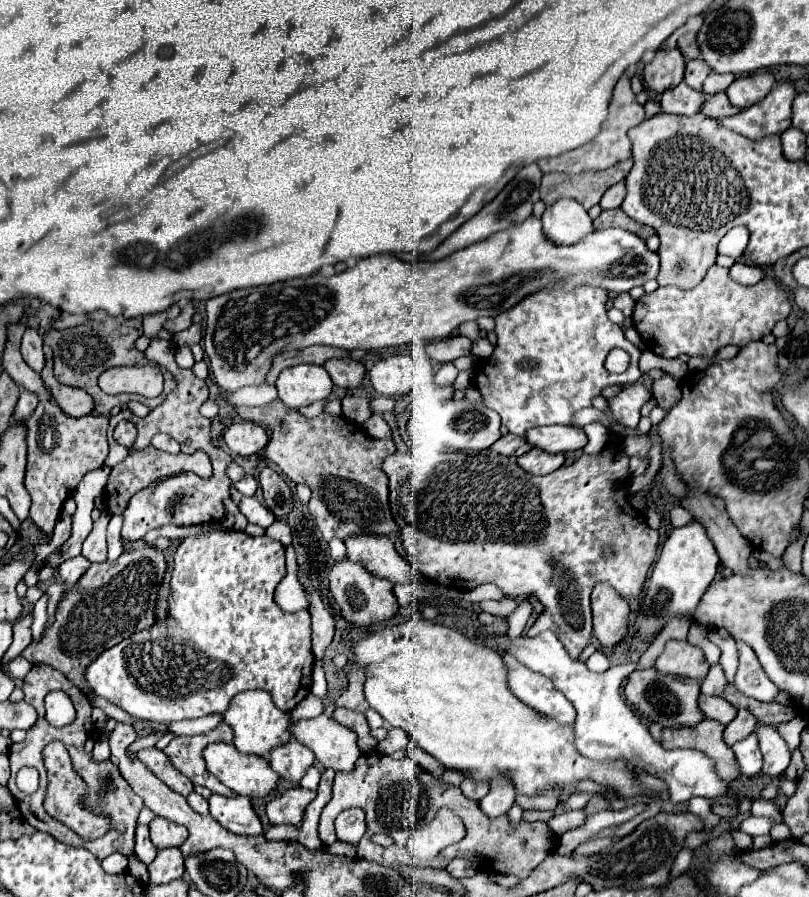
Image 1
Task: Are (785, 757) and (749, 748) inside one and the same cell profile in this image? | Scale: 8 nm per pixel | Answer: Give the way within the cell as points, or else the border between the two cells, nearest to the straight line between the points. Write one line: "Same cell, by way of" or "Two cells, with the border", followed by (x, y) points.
Two cells, with the border (756, 731), (757, 736), (759, 737), (759, 746), (763, 755), (763, 769), (761, 774)

